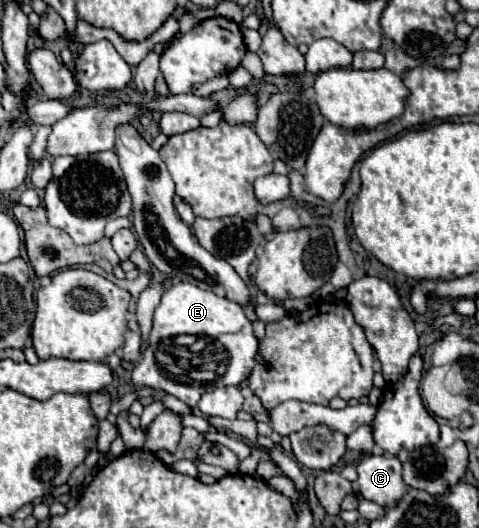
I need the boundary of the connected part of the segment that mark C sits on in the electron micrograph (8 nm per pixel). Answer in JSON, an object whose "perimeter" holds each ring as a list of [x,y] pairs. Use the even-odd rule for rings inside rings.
{"perimeter":[[[365,456],[357,464],[357,474],[359,478],[353,482],[355,496],[363,496],[383,508],[393,508],[407,492],[401,478],[401,462],[395,456]]]}

